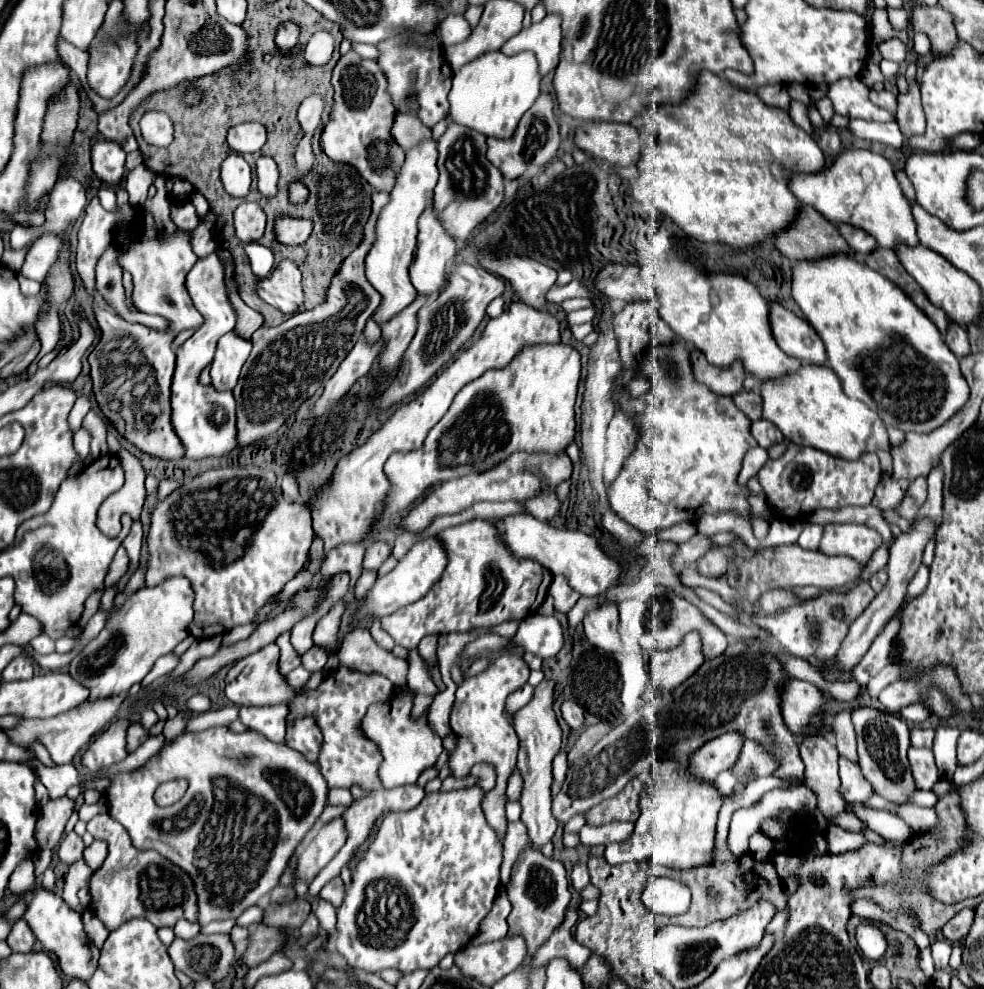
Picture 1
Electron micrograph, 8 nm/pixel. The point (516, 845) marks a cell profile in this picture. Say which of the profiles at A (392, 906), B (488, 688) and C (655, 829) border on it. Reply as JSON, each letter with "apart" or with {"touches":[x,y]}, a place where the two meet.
{"A":{"touches":[501,862]},"B":{"touches":[505,829]},"C":"apart"}

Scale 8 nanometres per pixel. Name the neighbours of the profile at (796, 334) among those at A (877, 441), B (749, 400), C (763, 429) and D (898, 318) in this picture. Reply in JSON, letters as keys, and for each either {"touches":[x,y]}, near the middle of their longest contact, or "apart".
{"A":{"touches":[814,364]},"B":"apart","C":"apart","D":{"touches":[817,335]}}

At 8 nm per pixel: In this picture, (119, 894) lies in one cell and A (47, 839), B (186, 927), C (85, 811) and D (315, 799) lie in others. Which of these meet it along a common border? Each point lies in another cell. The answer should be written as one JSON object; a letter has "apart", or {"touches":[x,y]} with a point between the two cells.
{"A":"apart","B":{"touches":[185,919]},"C":{"touches":[96,815]},"D":{"touches":[162,856]}}

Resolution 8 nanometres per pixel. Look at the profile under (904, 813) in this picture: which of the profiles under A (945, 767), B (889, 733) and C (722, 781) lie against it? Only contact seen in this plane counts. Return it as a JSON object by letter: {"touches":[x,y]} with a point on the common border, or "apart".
{"A":"apart","B":{"touches":[892,802]},"C":"apart"}

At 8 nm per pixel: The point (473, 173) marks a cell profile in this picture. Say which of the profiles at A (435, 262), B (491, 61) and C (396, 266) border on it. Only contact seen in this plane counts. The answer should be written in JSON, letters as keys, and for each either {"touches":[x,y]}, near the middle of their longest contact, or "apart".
{"A":{"touches":[444,227]},"B":{"touches":[470,129]},"C":{"touches":[438,173]}}

